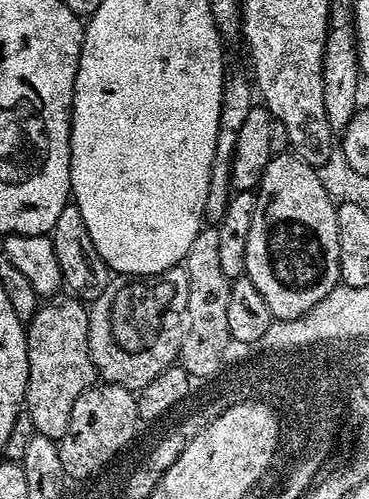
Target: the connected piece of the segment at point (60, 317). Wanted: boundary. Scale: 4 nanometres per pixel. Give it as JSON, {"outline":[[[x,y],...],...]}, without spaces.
{"outline":[[[61,295],[56,299],[49,299],[38,308],[37,314],[34,315],[25,330],[25,338],[27,339],[27,363],[29,364],[29,374],[27,375],[27,391],[25,392],[24,412],[29,414],[31,423],[37,428],[38,433],[42,433],[47,439],[60,442],[63,435],[67,435],[67,427],[71,423],[71,407],[75,407],[75,402],[79,400],[79,395],[83,395],[83,391],[90,389],[98,380],[97,368],[93,366],[93,360],[89,354],[89,311],[82,302],[78,301],[72,295]]]}

